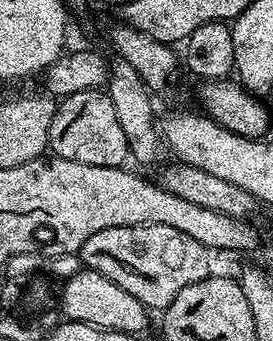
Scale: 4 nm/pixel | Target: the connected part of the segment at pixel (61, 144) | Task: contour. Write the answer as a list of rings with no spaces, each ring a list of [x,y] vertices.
[[[104,89],[75,92],[58,101],[57,111],[51,120],[49,150],[63,160],[75,160],[79,164],[95,164],[96,166],[124,167],[131,158],[127,137],[124,136],[122,125],[115,116],[114,104]]]

